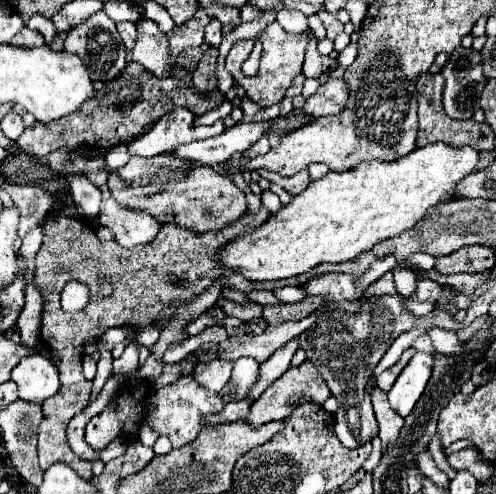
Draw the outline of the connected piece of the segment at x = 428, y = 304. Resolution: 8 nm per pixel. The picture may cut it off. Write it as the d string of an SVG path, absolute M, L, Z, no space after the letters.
M408 299L408 305L410 305L410 311L414 313L414 315L418 315L418 317L422 317L422 315L428 315L432 309L434 309L434 303L432 301L412 301L412 299Z

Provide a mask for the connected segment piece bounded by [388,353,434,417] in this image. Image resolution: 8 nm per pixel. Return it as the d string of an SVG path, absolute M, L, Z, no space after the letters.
M416 353L388 391L388 403L400 417L408 417L420 399L420 393L430 379L432 361L430 353Z

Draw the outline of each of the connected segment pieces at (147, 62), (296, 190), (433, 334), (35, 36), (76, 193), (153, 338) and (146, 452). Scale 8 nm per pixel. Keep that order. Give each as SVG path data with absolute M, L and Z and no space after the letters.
M142 19L136 23L138 37L134 47L130 49L130 59L140 63L148 73L154 77L170 77L172 61L170 61L170 47L164 33L160 33L158 25L150 19Z
M260 169L260 171L258 171L258 175L260 175L260 177L266 177L270 183L280 185L280 187L282 187L282 189L286 189L292 197L294 197L294 195L300 195L300 193L308 187L308 183L310 183L308 171L300 171L300 173L292 175L292 177L282 177L282 175L274 173L274 171Z
M428 329L428 335L436 347L436 351L440 351L442 355L450 355L460 359L464 355L464 345L458 341L454 331L444 331L444 329Z
M22 27L22 31L18 31L12 41L12 45L18 45L18 47L38 47L38 45L44 45L44 37L38 33L38 31L32 31L28 27Z
M66 173L64 175L70 187L70 193L74 197L74 203L80 207L82 215L86 217L94 217L98 215L98 207L100 207L100 189L96 185L92 185L88 181L88 177L84 175L72 175Z
M148 325L148 327L144 327L137 332L136 340L150 349L156 345L158 335L160 335L160 329L156 325Z
M128 443L126 447L126 453L124 453L124 463L122 463L122 471L120 475L122 477L128 477L128 475L134 475L138 473L140 469L144 469L154 457L154 451L150 447L144 447L142 443Z

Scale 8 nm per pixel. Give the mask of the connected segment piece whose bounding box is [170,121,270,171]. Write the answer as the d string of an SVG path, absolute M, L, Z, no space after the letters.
M236 123L234 127L226 129L224 133L204 139L204 141L192 141L186 145L178 145L170 151L176 159L196 161L206 167L212 167L214 171L222 171L222 165L232 159L232 155L246 151L250 145L254 145L264 133L268 133L270 123Z

